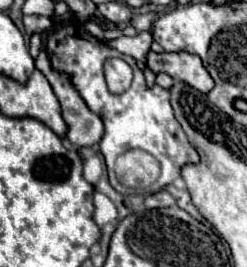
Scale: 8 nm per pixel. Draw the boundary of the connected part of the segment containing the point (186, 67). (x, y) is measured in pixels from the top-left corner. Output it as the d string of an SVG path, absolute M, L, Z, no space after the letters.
M149 52L147 66L153 72L167 72L171 78L187 82L199 92L213 90L213 78L205 70L199 56L189 52Z

